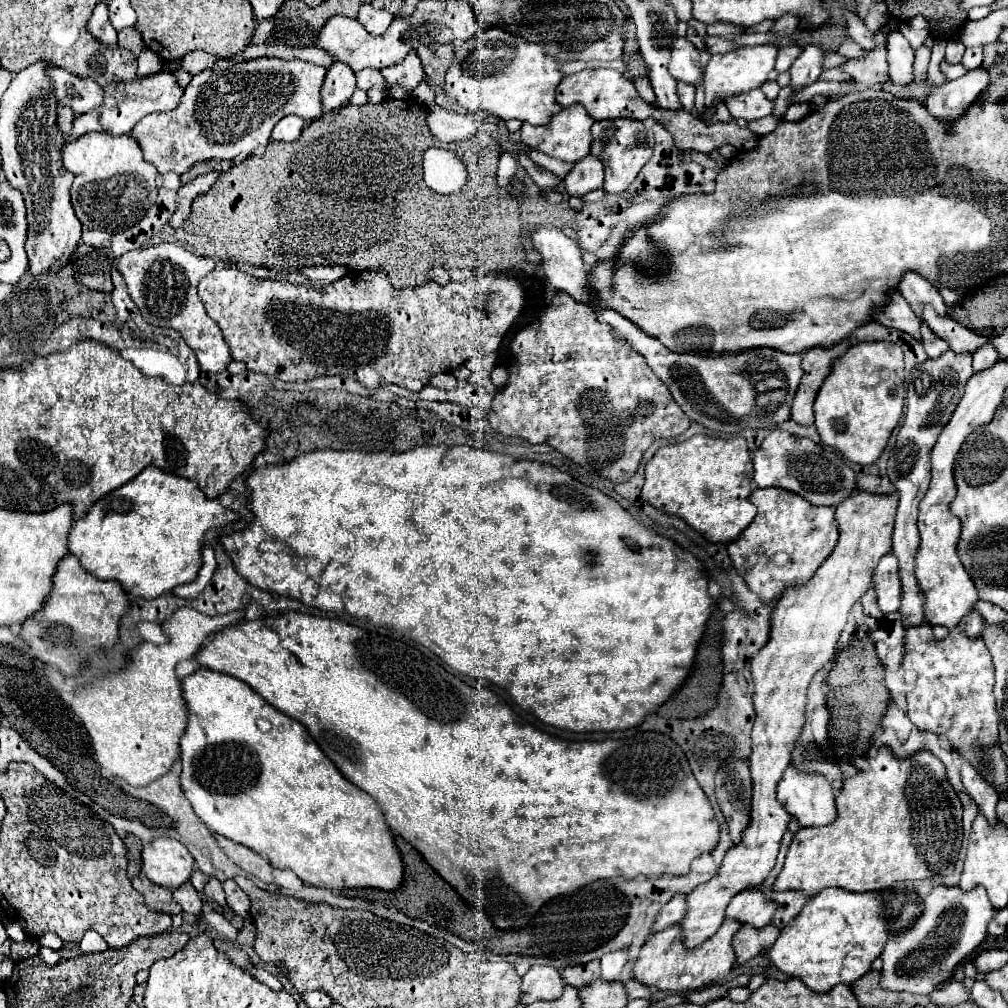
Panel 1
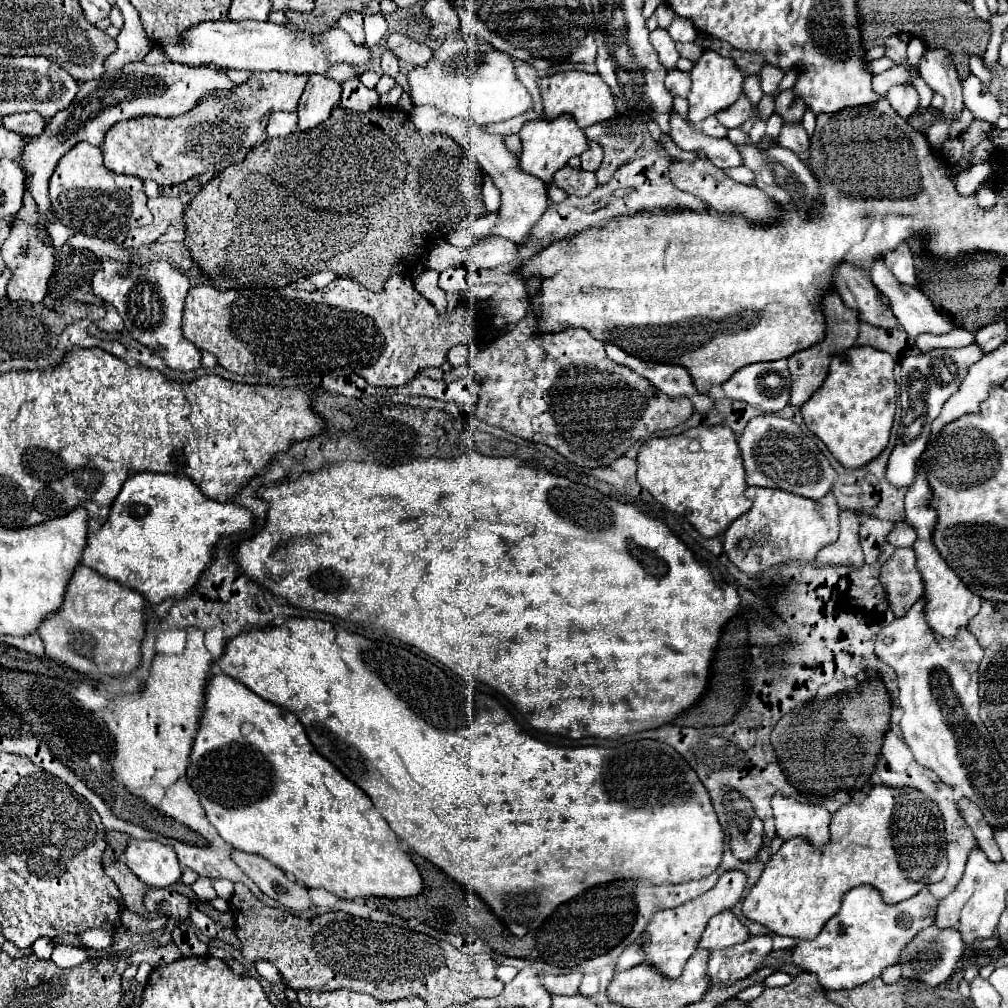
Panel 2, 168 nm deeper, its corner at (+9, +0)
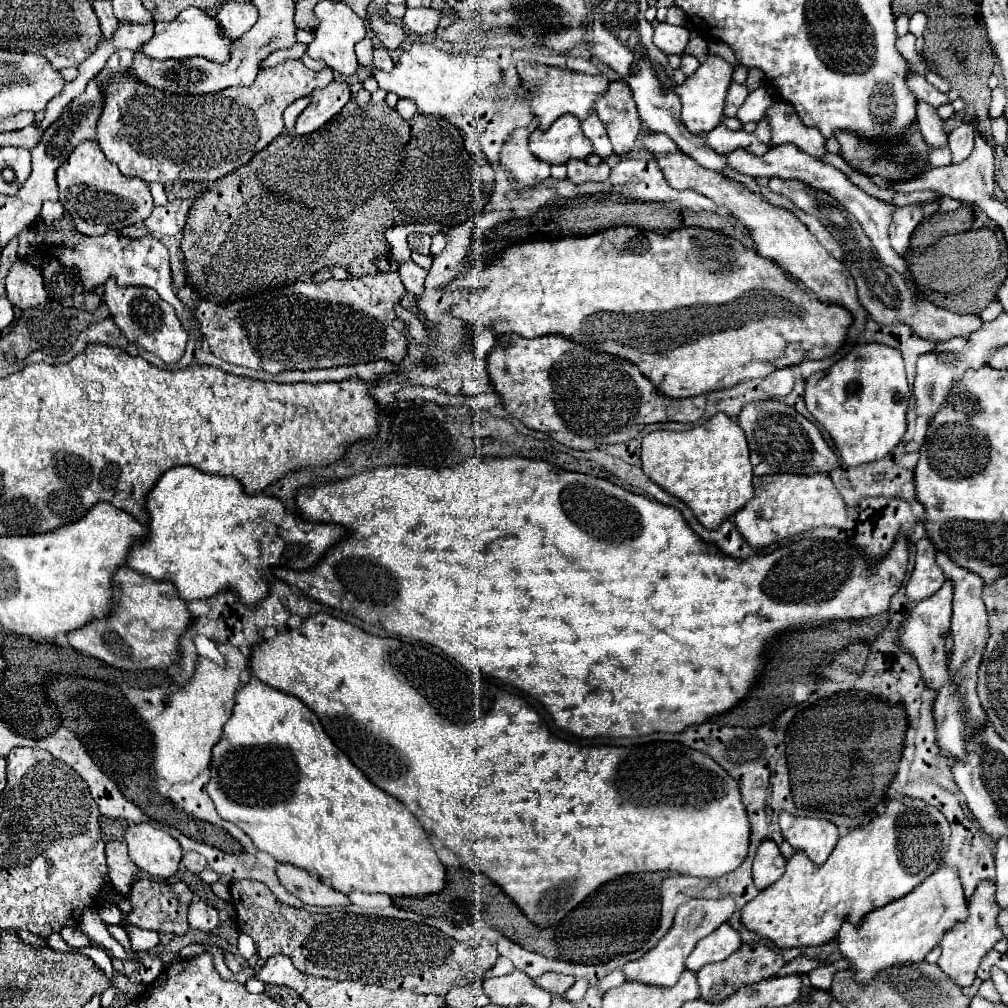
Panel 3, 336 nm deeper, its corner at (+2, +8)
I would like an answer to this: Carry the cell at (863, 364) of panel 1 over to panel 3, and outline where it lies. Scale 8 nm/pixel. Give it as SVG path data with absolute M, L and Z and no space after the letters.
M863 343L855 345L843 359L839 359L831 369L825 373L813 373L809 381L805 381L805 405L809 413L827 429L831 439L835 441L835 447L847 465L861 465L869 461L877 461L885 457L893 447L901 441L907 421L905 411L909 405L909 383L905 379L905 367L901 361L901 353L897 349L887 345L875 345L875 343Z

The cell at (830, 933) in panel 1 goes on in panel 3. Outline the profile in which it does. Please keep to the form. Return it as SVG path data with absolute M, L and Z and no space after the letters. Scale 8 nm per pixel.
M939 867L913 893L867 913L859 923L843 921L837 949L851 963L855 981L871 981L879 971L897 963L919 963L941 941L941 933L967 917L967 899L955 869Z

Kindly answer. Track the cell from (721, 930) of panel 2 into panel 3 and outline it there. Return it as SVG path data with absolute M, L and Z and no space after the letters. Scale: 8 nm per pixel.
M721 923L709 937L701 939L693 953L687 957L685 967L691 971L699 971L703 965L707 963L715 963L715 961L723 961L725 957L729 957L733 951L737 951L741 947L741 935L739 931L729 923Z

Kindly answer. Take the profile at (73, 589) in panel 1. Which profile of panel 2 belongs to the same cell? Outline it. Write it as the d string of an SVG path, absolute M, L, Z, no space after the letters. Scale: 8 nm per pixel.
M78 565L68 591L66 591L66 599L64 599L64 607L58 613L52 613L38 629L38 635L42 637L44 645L46 645L46 655L52 657L54 661L60 661L72 669L76 669L78 673L84 673L88 677L102 677L102 675L128 675L134 669L140 667L142 661L142 639L144 639L144 631L146 631L146 607L148 601L142 593L132 591L124 585L120 585L118 581L106 579L100 573L96 573L94 569L86 567L86 565Z

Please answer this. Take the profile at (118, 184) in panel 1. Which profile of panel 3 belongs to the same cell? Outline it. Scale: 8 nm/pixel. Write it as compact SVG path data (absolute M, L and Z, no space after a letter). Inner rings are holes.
M83 141L73 149L69 159L57 169L59 201L71 215L75 227L81 233L101 235L107 229L123 229L137 225L151 215L153 199L149 187L139 177L125 177L107 157L101 153L97 141ZM91 227L91 229L87 229Z

